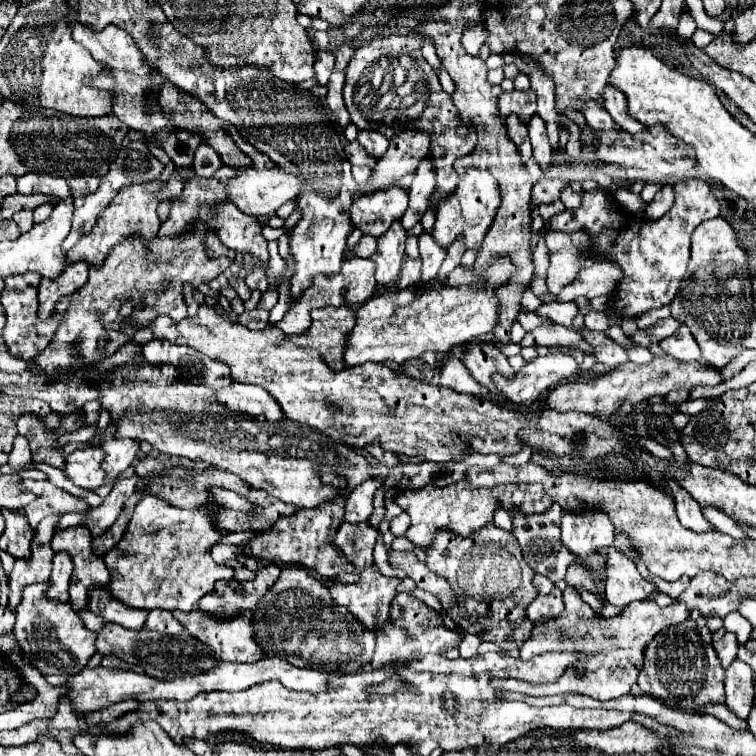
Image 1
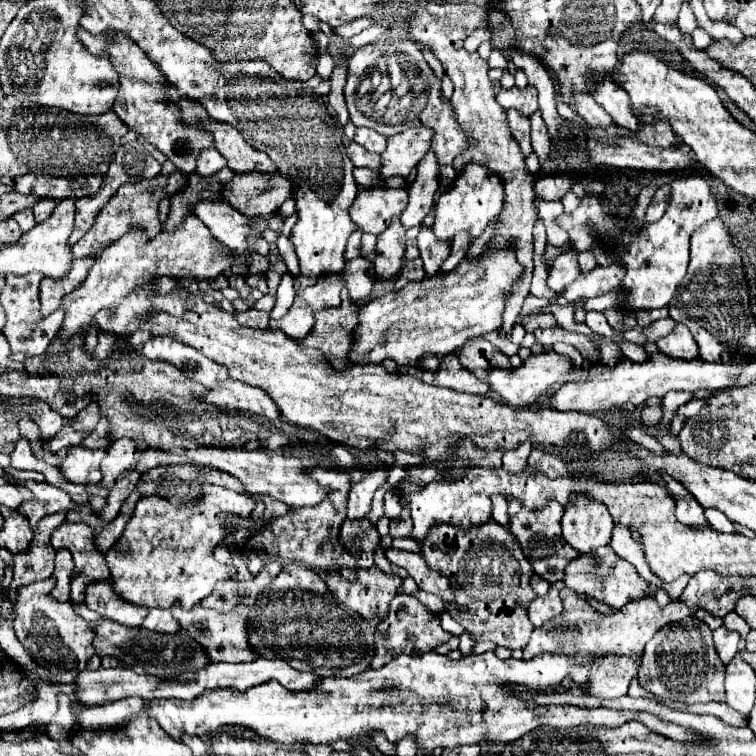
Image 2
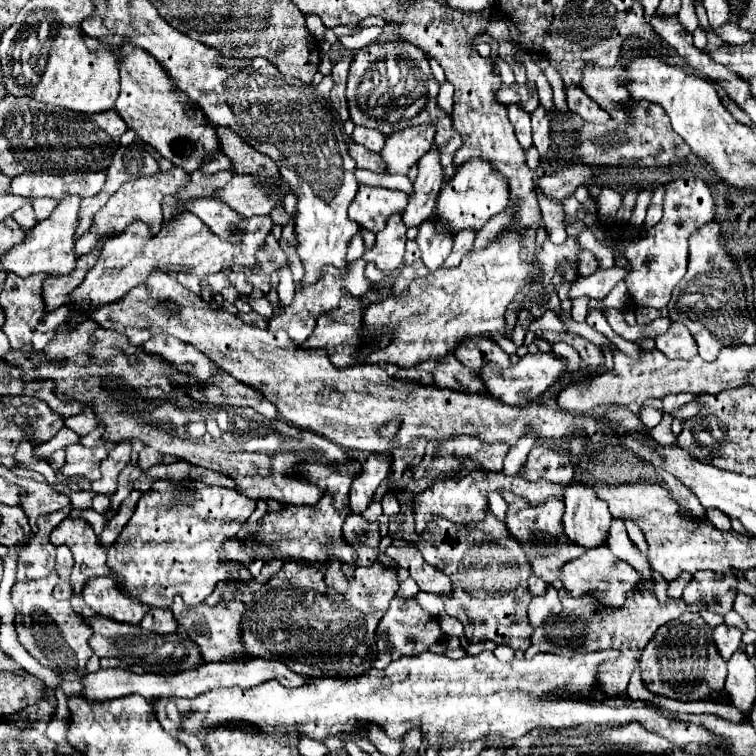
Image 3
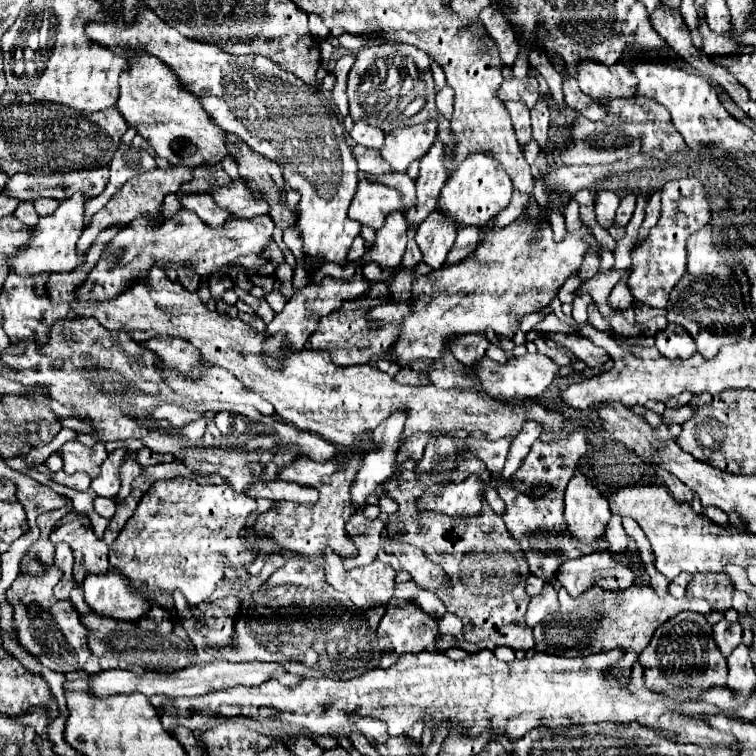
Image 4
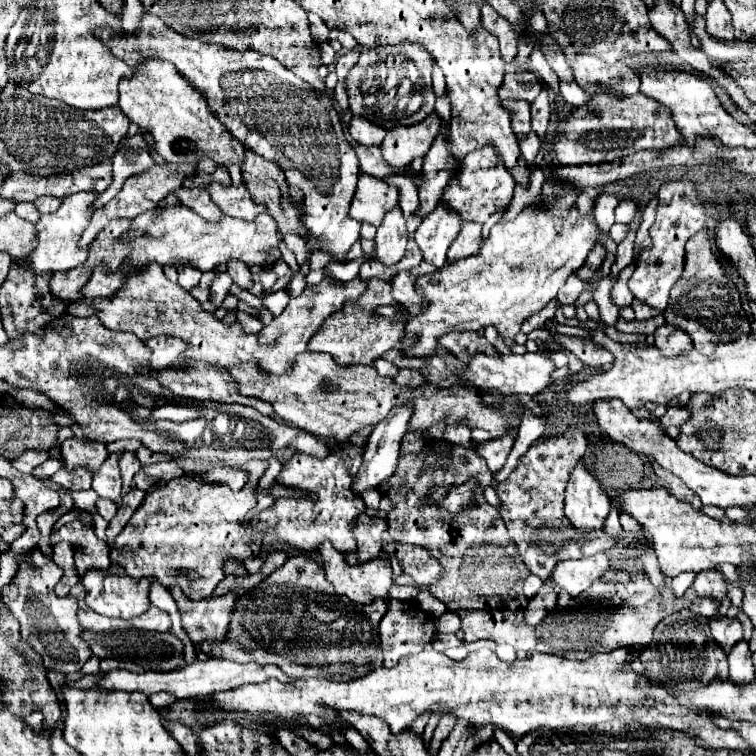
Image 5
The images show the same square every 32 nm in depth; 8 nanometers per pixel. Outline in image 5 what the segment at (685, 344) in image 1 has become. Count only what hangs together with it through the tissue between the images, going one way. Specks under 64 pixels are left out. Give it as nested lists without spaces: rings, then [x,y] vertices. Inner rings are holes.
[[[672,326],[656,328],[654,344],[662,356],[678,356],[680,352],[688,352],[688,348],[694,348],[690,336],[686,332],[680,332],[678,328],[672,328]]]

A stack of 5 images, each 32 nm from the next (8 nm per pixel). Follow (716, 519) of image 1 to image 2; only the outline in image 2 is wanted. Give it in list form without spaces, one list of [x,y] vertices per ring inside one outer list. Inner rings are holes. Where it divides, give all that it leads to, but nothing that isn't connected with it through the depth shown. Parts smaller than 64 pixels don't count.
[[[706,508],[704,510],[704,514],[706,514],[706,520],[708,520],[708,524],[712,526],[712,528],[716,528],[716,530],[722,530],[722,532],[734,532],[734,526],[732,526],[732,522],[720,512],[720,510],[714,510],[714,508]]]

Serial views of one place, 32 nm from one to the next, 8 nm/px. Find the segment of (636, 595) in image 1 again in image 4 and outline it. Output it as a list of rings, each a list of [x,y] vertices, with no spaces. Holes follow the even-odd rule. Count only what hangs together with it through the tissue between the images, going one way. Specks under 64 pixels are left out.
[[[598,549],[590,556],[562,562],[556,572],[556,582],[574,598],[594,584],[607,586],[615,592],[618,588],[628,588],[628,584],[636,580],[634,570],[628,566],[612,564],[612,558],[607,552],[610,551]]]

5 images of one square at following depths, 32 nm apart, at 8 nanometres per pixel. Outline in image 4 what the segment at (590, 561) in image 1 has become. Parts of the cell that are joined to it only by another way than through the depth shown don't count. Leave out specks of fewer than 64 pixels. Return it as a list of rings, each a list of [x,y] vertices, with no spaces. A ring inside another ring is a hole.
[[[580,468],[574,470],[574,476],[566,486],[564,500],[564,518],[568,522],[568,530],[574,536],[590,544],[604,534],[610,520],[608,498],[600,492],[596,482],[592,482]]]

